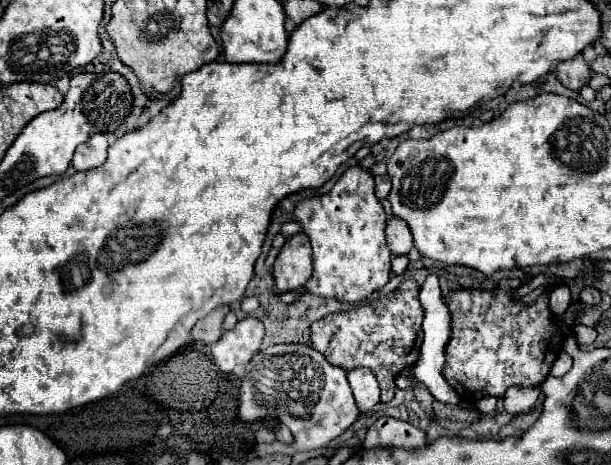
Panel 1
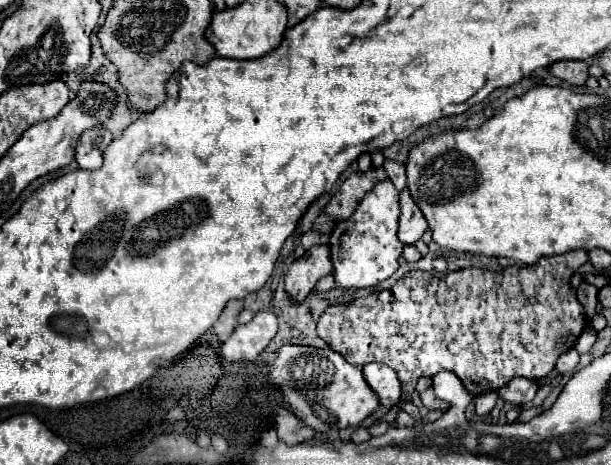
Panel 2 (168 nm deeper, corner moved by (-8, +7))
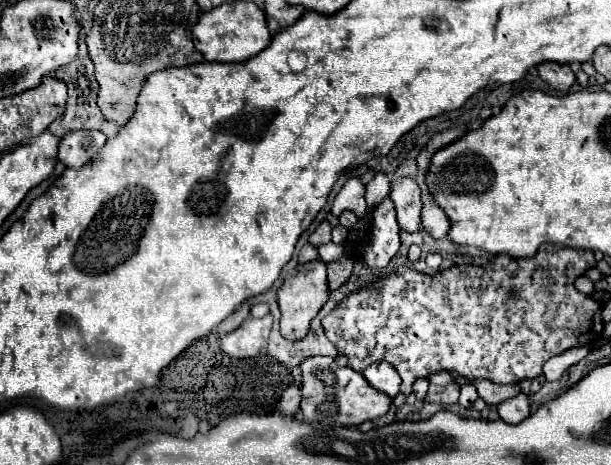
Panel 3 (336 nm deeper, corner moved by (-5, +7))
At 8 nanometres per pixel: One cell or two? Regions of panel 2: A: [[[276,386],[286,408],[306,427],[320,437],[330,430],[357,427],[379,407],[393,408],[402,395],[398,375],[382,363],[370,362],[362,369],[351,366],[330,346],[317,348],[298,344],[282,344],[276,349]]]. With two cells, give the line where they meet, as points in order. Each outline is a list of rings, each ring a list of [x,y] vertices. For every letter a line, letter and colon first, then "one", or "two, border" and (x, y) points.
A: two, border (361, 369), (364, 380), (377, 398), (380, 406)

